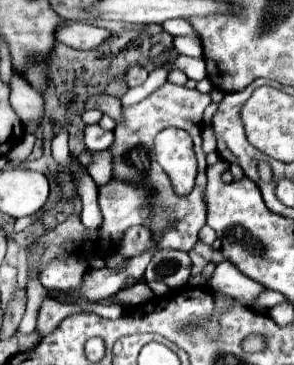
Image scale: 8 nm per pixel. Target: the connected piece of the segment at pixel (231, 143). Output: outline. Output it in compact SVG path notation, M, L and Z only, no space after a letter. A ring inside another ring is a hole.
M256 79L244 91L224 95L224 99L218 103L218 109L212 117L212 129L218 141L218 149L216 149L218 155L228 163L238 163L244 171L244 177L256 183L258 183L256 165L258 159L262 159L264 155L246 141L244 127L240 121L240 105L244 105L244 101L252 95L252 91L262 85L272 85L272 81Z

